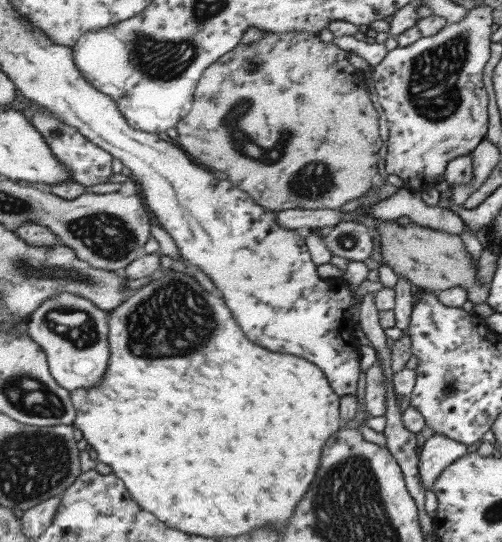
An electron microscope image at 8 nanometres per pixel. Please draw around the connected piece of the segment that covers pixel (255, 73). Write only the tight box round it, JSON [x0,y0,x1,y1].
[176,31,382,210]

